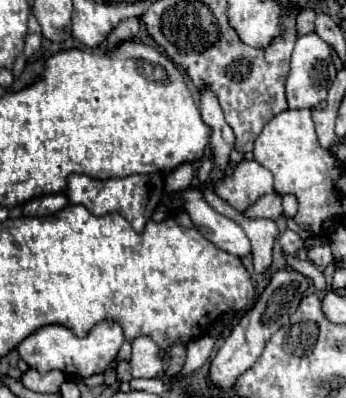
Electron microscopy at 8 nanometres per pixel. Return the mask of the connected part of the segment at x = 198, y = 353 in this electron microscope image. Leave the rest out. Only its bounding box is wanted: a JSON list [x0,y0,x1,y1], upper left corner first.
[179,335,215,377]

